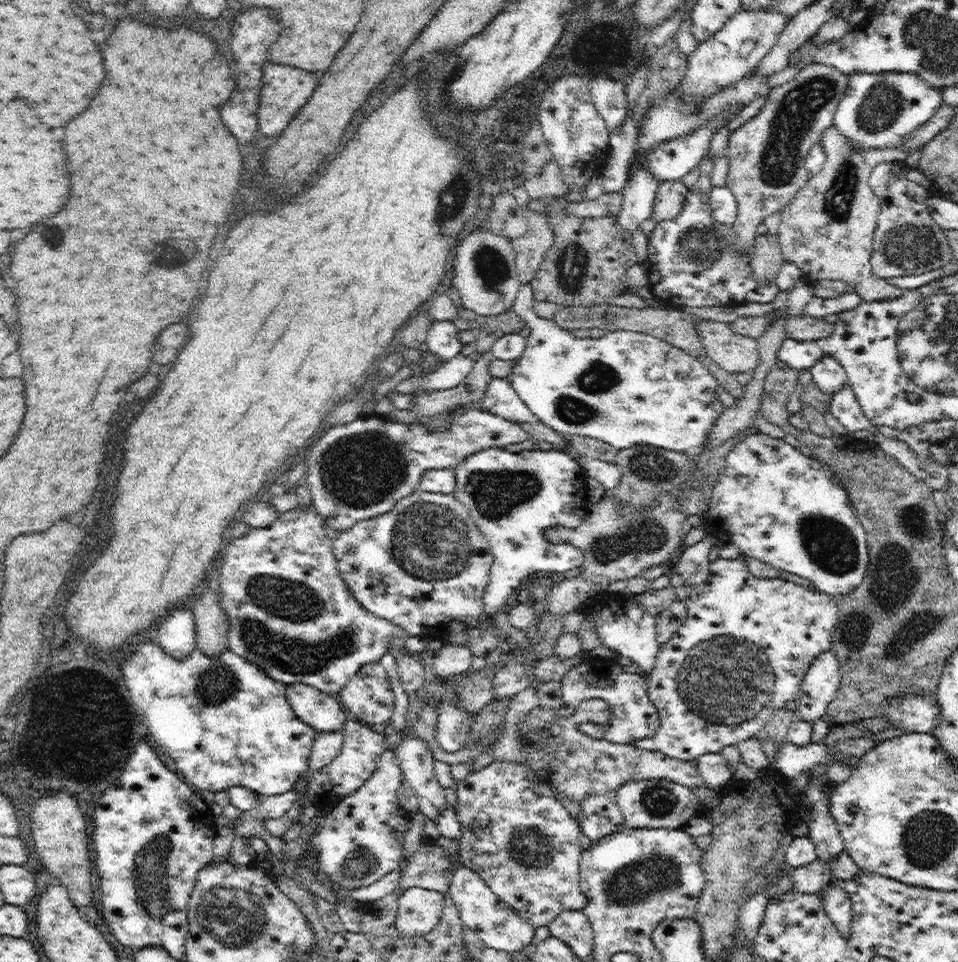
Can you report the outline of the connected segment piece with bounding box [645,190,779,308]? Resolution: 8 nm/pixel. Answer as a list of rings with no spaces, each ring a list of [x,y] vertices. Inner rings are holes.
[[[690,190],[682,212],[675,219],[658,222],[651,233],[648,246],[648,258],[645,266],[648,274],[648,286],[653,299],[662,307],[684,306],[724,306],[730,307],[744,302],[768,304],[776,298],[779,289],[775,284],[758,284],[752,276],[750,257],[739,252],[735,230],[711,217],[709,193]]]

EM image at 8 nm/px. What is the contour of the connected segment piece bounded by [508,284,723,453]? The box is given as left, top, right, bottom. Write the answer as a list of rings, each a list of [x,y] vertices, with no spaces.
[[[522,284],[519,288],[518,296],[514,301],[512,310],[520,315],[525,324],[531,328],[531,333],[526,338],[526,346],[520,359],[514,362],[514,369],[508,378],[511,386],[515,389],[518,397],[528,406],[528,409],[538,417],[540,422],[550,426],[554,431],[568,437],[572,435],[593,437],[610,446],[628,448],[635,445],[658,446],[666,450],[678,450],[678,452],[689,452],[692,447],[704,446],[709,433],[717,422],[716,418],[723,412],[723,405],[719,400],[717,391],[720,387],[719,382],[712,376],[704,365],[702,365],[694,356],[688,354],[685,350],[672,346],[669,342],[661,338],[636,331],[608,331],[607,333],[593,334],[591,337],[576,338],[571,330],[562,330],[558,328],[552,319],[540,318],[534,310],[534,295],[530,284]]]

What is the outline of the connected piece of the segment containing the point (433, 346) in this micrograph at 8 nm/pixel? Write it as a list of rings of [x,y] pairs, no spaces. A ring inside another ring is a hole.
[[[436,320],[427,332],[429,351],[442,363],[448,363],[460,352],[463,344],[458,339],[458,328],[450,320]]]

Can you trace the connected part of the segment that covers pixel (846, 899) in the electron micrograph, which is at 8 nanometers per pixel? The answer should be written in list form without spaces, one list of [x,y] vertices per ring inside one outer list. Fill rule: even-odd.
[[[832,879],[830,884],[826,884],[826,888],[821,891],[821,896],[824,899],[824,911],[830,917],[834,927],[847,938],[853,922],[851,896],[848,896],[842,888],[833,883],[836,883],[836,879]]]

